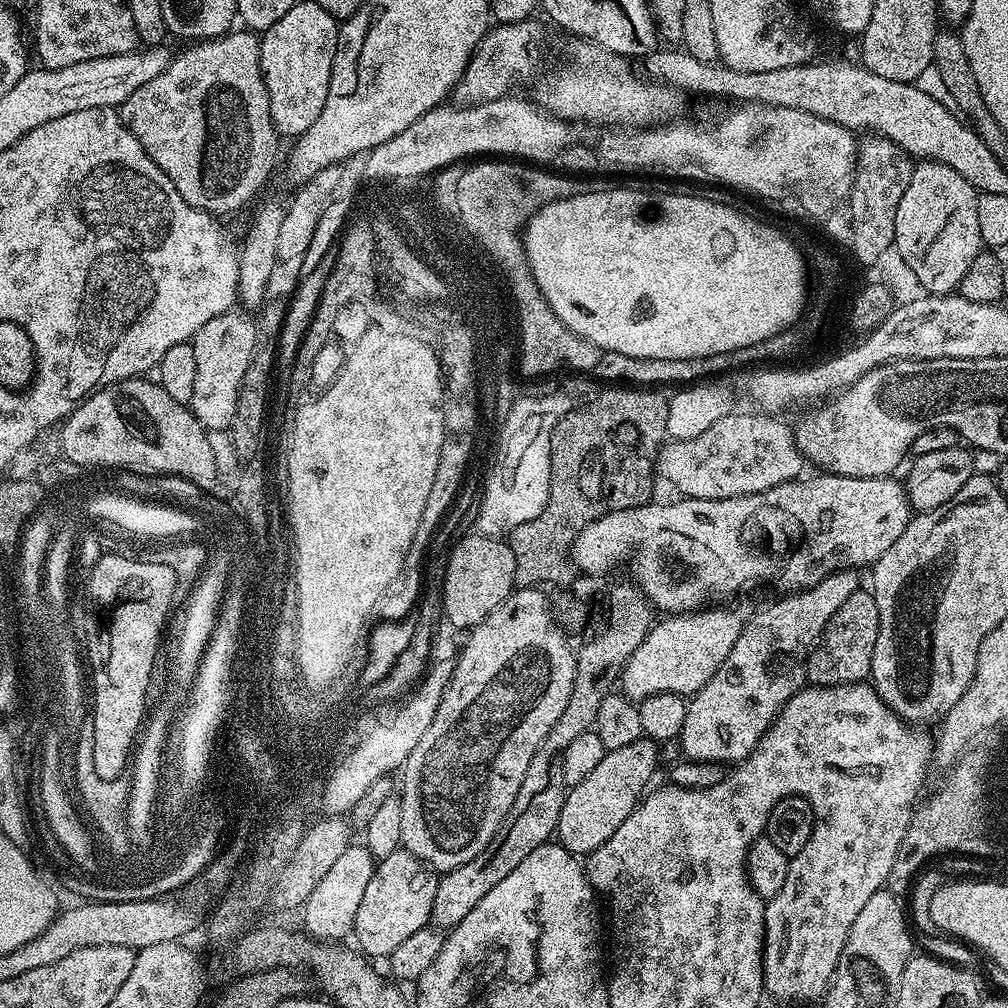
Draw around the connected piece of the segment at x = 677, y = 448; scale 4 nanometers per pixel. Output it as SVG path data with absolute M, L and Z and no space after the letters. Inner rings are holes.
M738 412L719 417L700 437L665 443L654 461L659 479L661 476L673 484L681 497L690 500L738 498L797 479L803 473L804 459L797 450L793 429L769 413Z

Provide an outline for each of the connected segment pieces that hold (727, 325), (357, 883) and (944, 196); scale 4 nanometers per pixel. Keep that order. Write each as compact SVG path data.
M610 186L601 192L578 194L570 198L543 204L522 229L524 260L536 280L538 290L554 314L576 336L588 340L605 352L630 354L630 358L702 358L726 354L769 340L786 328L791 328L806 311L805 253L796 249L788 236L783 236L770 223L756 220L740 212L739 207L723 204L720 200L707 200L704 196L687 196L684 192L643 192L640 188Z
M363 843L349 844L345 853L334 862L334 866L330 866L330 871L323 876L322 882L318 882L318 886L314 886L314 894L310 894L310 898L304 903L302 909L303 931L313 940L343 941L345 939L343 936L352 932L354 918L358 914L358 906L362 903L362 893L365 892L376 865L377 861Z
M933 160L917 163L912 169L910 186L906 186L906 194L902 194L902 202L898 202L898 218L894 218L894 252L904 259L912 276L921 284L925 293L934 296L950 296L959 289L962 278L970 270L976 255L982 251L978 232L978 193L976 189L958 174L958 170L950 170L950 166L939 164Z

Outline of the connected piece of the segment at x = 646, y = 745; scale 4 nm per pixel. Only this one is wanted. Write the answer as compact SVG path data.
M641 738L630 746L605 751L597 768L586 778L582 778L582 782L567 789L555 831L558 843L567 852L587 854L598 850L598 846L602 846L606 838L610 838L610 834L614 834L614 830L618 830L618 826L622 826L622 822L630 818L630 814L645 795L652 775L658 769L657 749L657 741Z

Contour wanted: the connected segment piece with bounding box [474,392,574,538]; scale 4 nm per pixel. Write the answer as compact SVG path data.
M548 392L545 396L528 396L525 400L516 400L504 425L500 428L500 445L497 446L496 465L492 468L492 477L488 480L484 492L482 488L482 509L476 516L475 531L486 536L507 537L522 522L531 522L542 514L550 494L550 438L554 426L568 412L572 411L574 401L560 392Z

